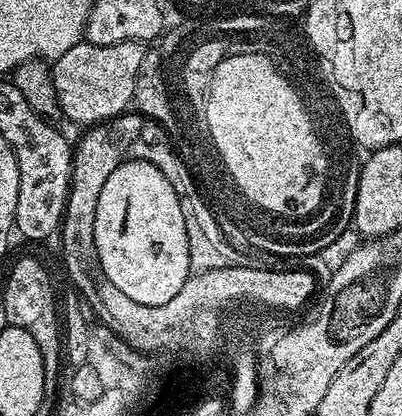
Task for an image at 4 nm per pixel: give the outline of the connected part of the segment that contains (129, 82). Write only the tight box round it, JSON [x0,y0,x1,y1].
[50,40,145,126]

